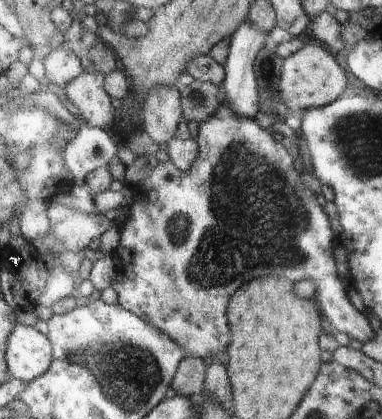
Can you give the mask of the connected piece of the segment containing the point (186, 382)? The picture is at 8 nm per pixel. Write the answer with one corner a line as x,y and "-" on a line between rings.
184,357
173,378
172,388
178,395
189,399
193,394
204,391
206,364
207,361
201,358

